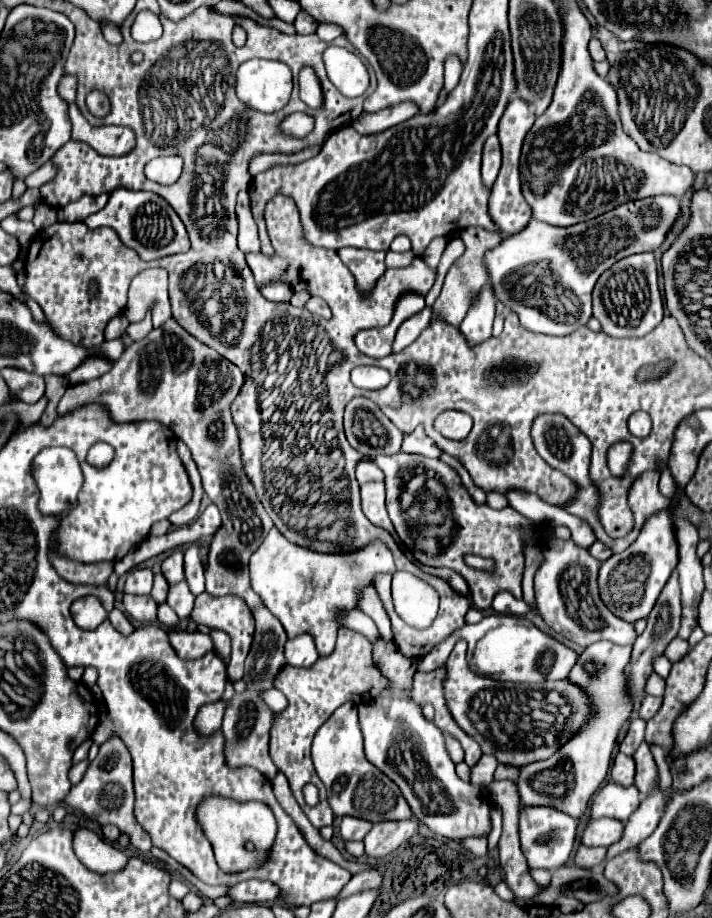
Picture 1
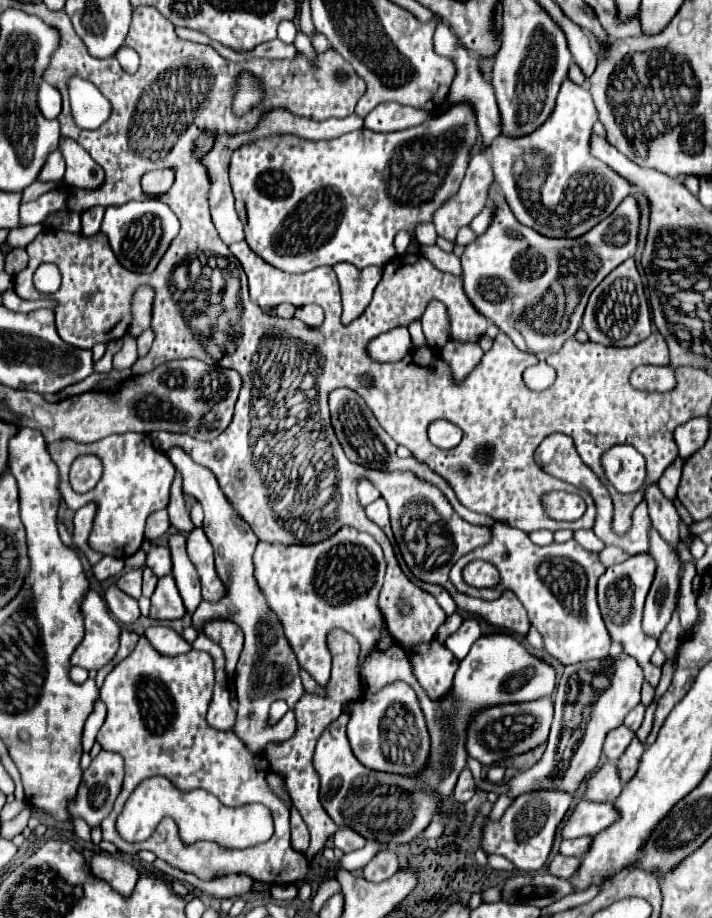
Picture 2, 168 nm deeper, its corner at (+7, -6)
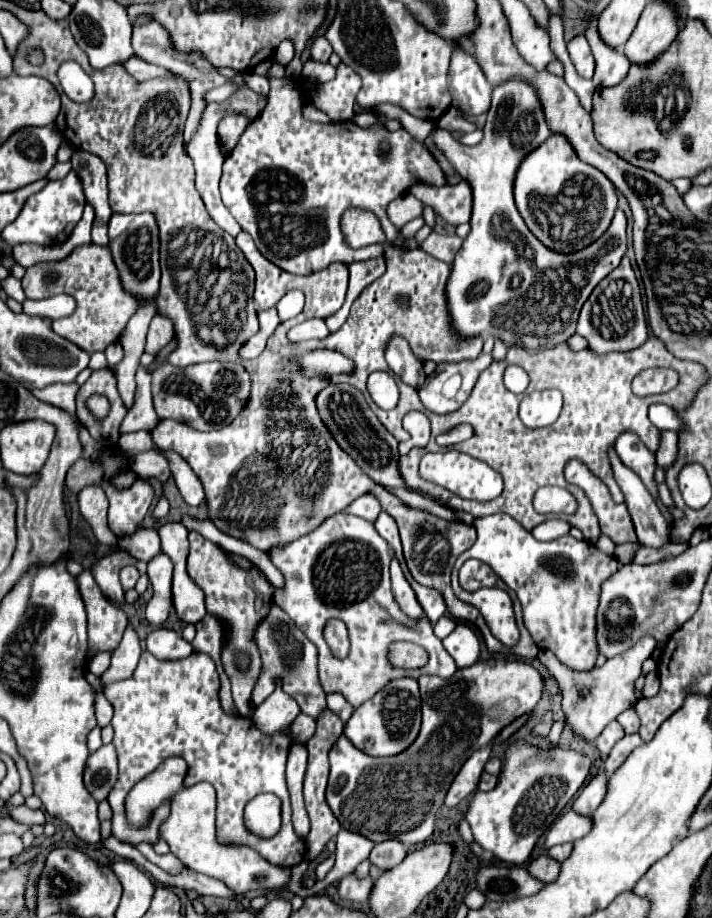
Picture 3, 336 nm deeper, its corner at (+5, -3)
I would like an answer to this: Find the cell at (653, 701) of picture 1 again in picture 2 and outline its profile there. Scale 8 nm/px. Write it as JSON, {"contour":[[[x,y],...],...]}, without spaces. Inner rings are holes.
{"contour":[[[637,704],[637,706],[627,714],[627,718],[625,718],[623,724],[625,724],[629,730],[637,732],[639,726],[641,726],[641,722],[643,722],[643,714],[645,714],[645,706],[643,706],[643,704]]]}

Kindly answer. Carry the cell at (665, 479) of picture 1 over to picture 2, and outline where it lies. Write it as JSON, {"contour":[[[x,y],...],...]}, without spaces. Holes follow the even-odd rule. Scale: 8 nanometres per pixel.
{"contour":[[[677,456],[675,462],[671,462],[671,466],[667,466],[667,470],[663,472],[663,476],[659,480],[661,492],[667,494],[667,498],[671,498],[671,500],[677,496],[677,486],[681,480],[681,466],[683,466],[683,460]]]}

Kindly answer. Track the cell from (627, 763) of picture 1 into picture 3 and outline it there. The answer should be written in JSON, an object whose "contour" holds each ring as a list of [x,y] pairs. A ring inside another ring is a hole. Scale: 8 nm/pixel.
{"contour":[[[599,771],[577,795],[575,803],[573,803],[573,809],[577,813],[583,813],[583,815],[591,815],[605,799],[609,791],[609,783],[607,783],[607,775],[605,771]]]}

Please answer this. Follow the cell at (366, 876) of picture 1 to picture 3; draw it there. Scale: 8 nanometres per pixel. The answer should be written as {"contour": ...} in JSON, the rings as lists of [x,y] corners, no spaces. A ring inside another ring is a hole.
{"contour":[[[383,841],[383,843],[377,843],[369,855],[369,861],[371,865],[387,871],[387,869],[393,869],[395,865],[399,865],[407,855],[407,847],[399,841]]]}

